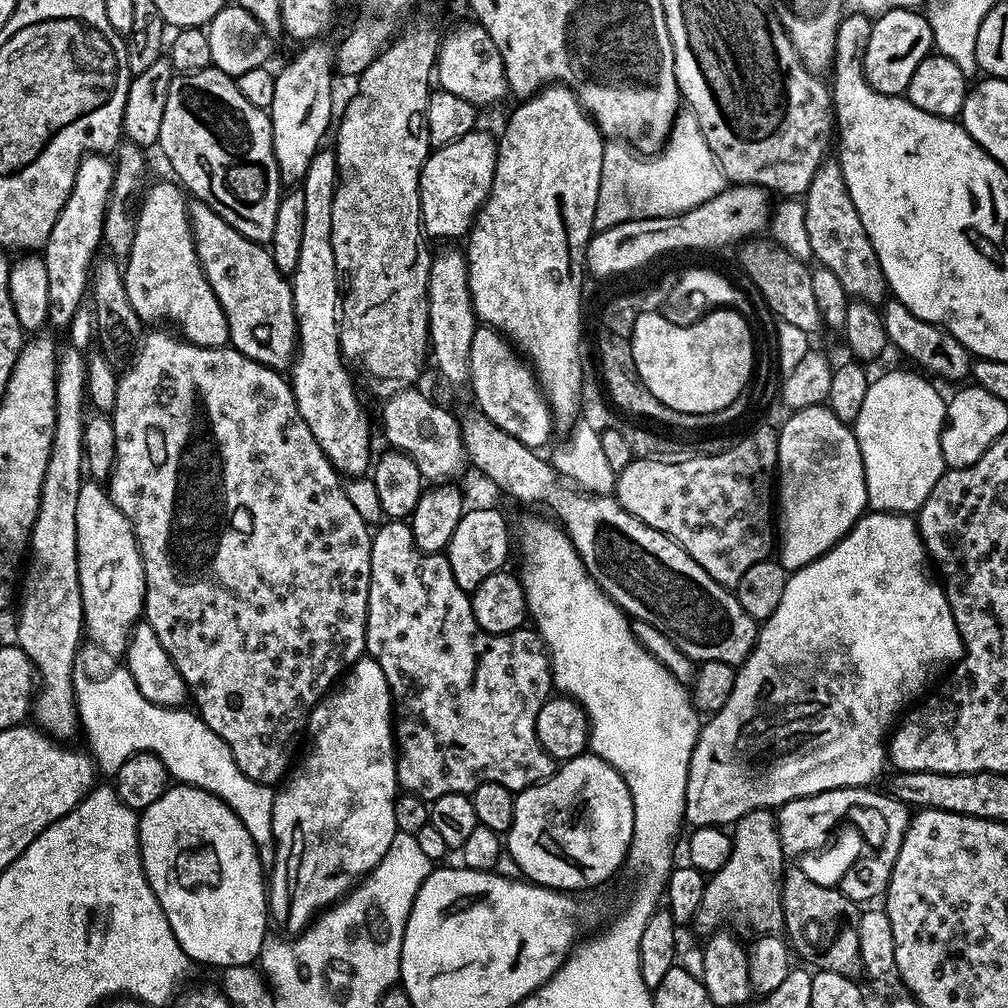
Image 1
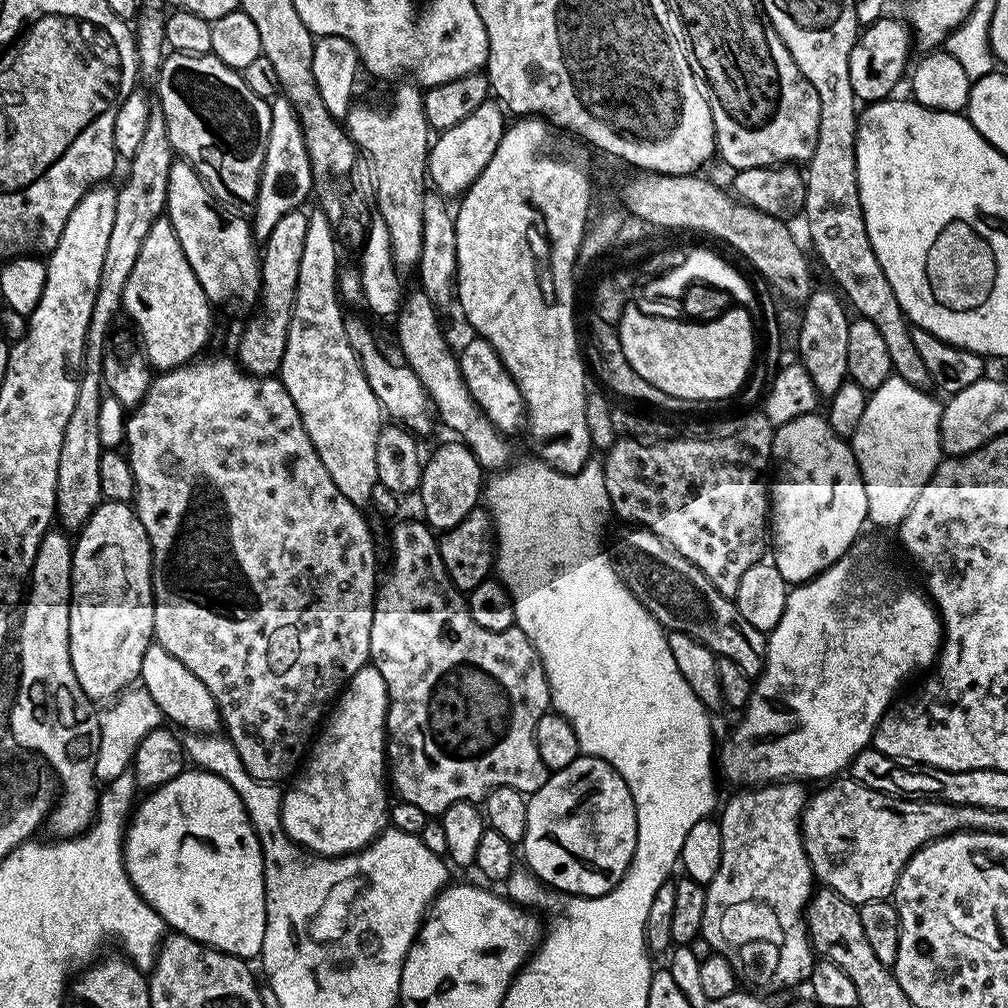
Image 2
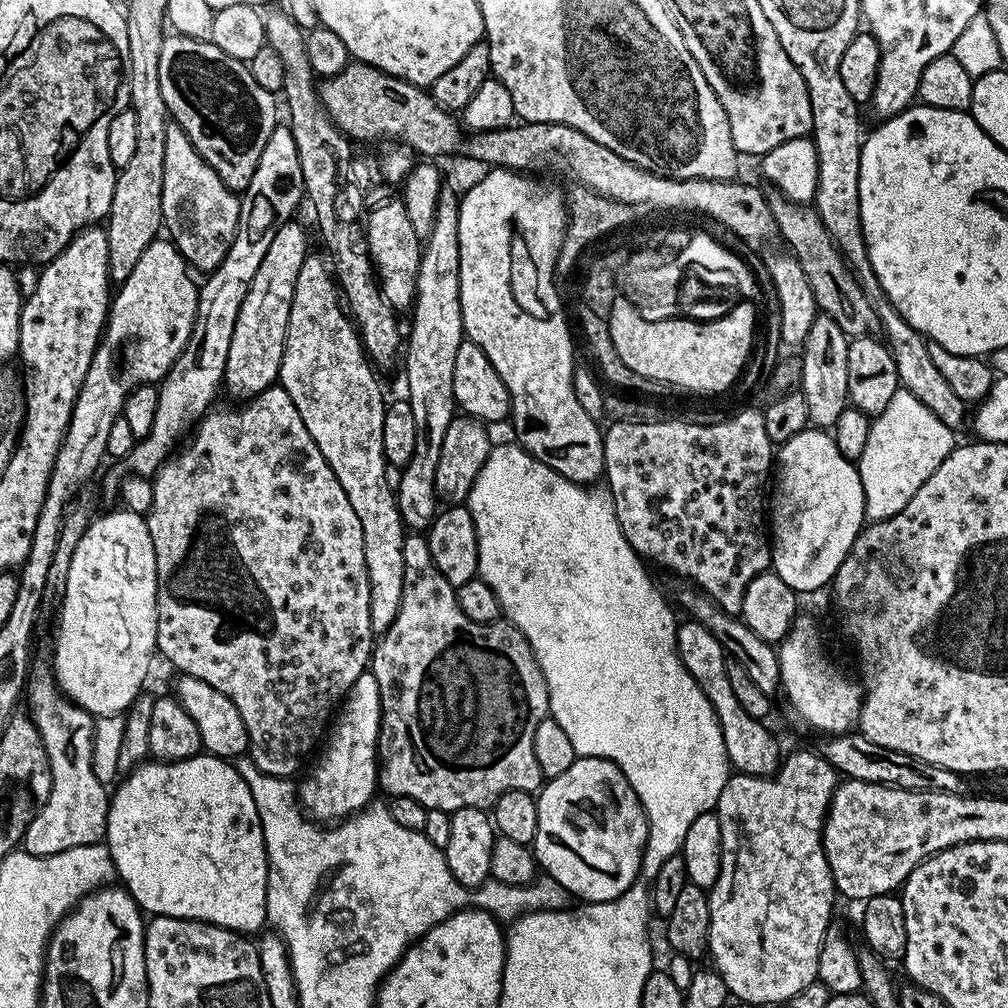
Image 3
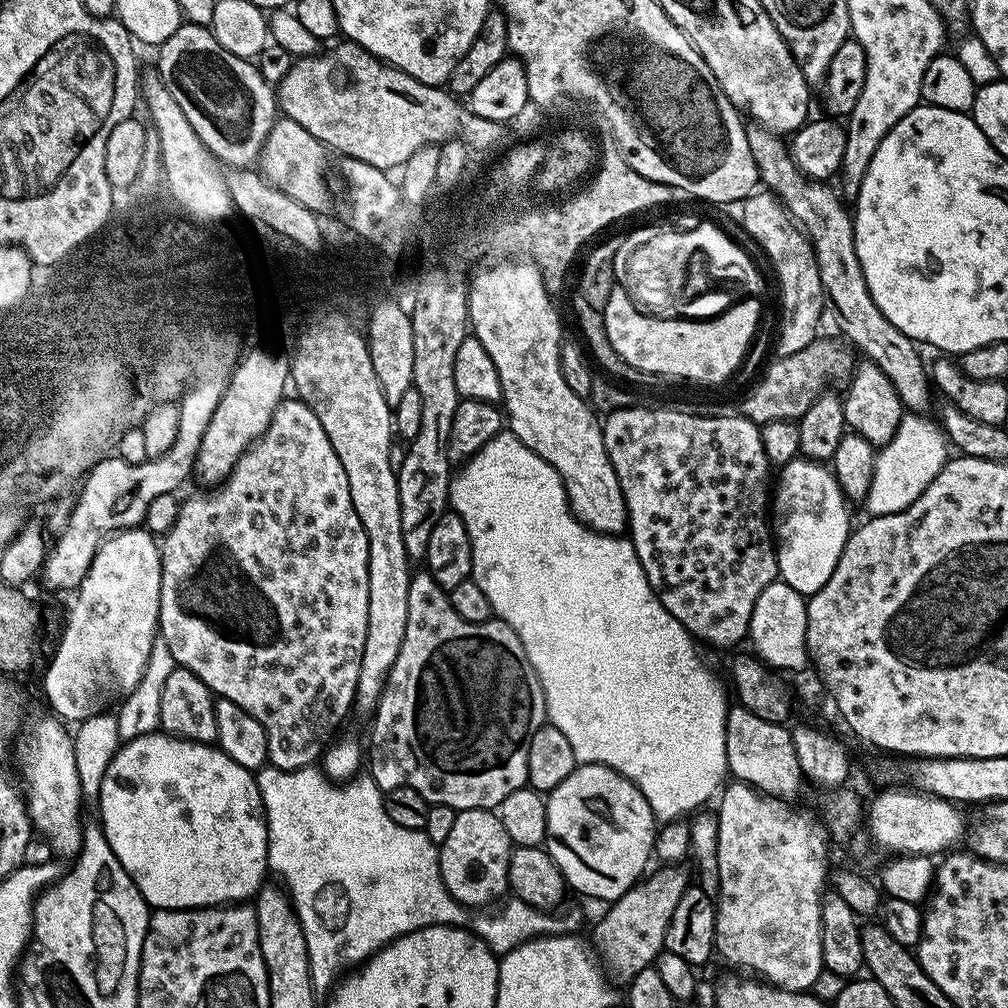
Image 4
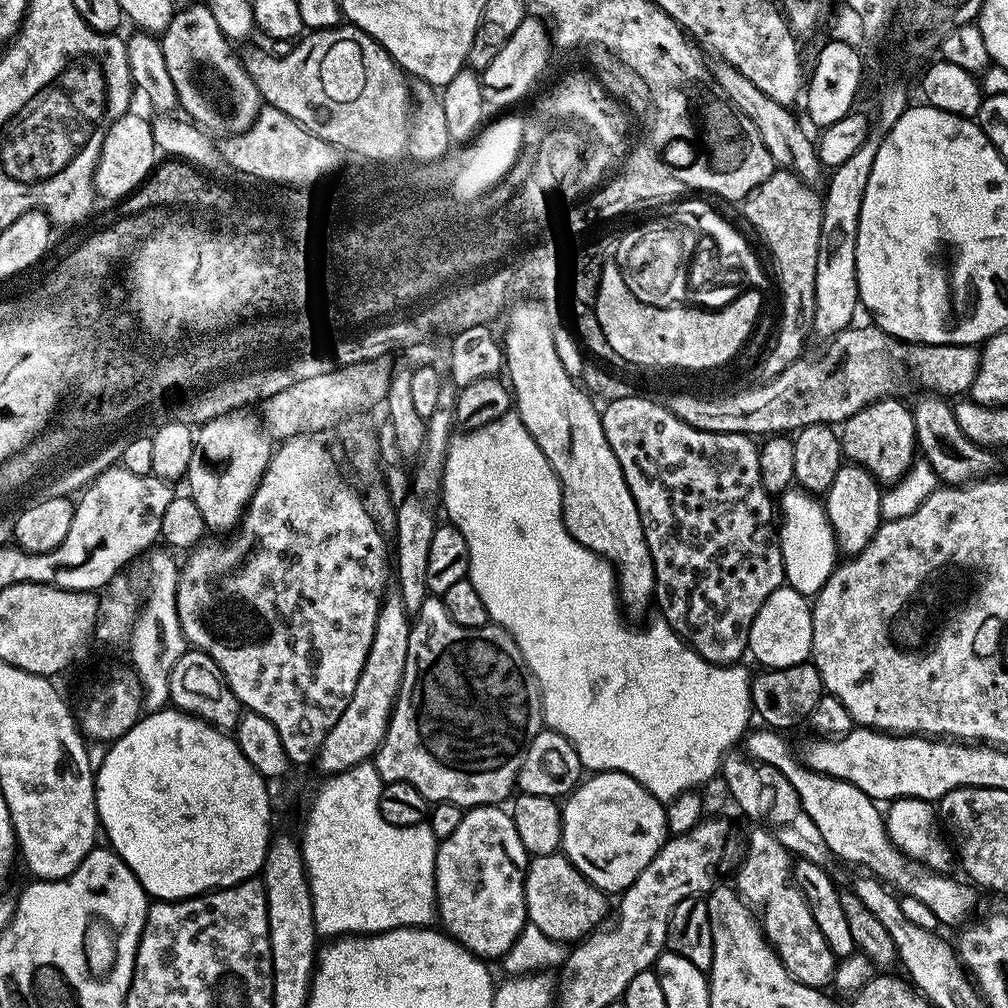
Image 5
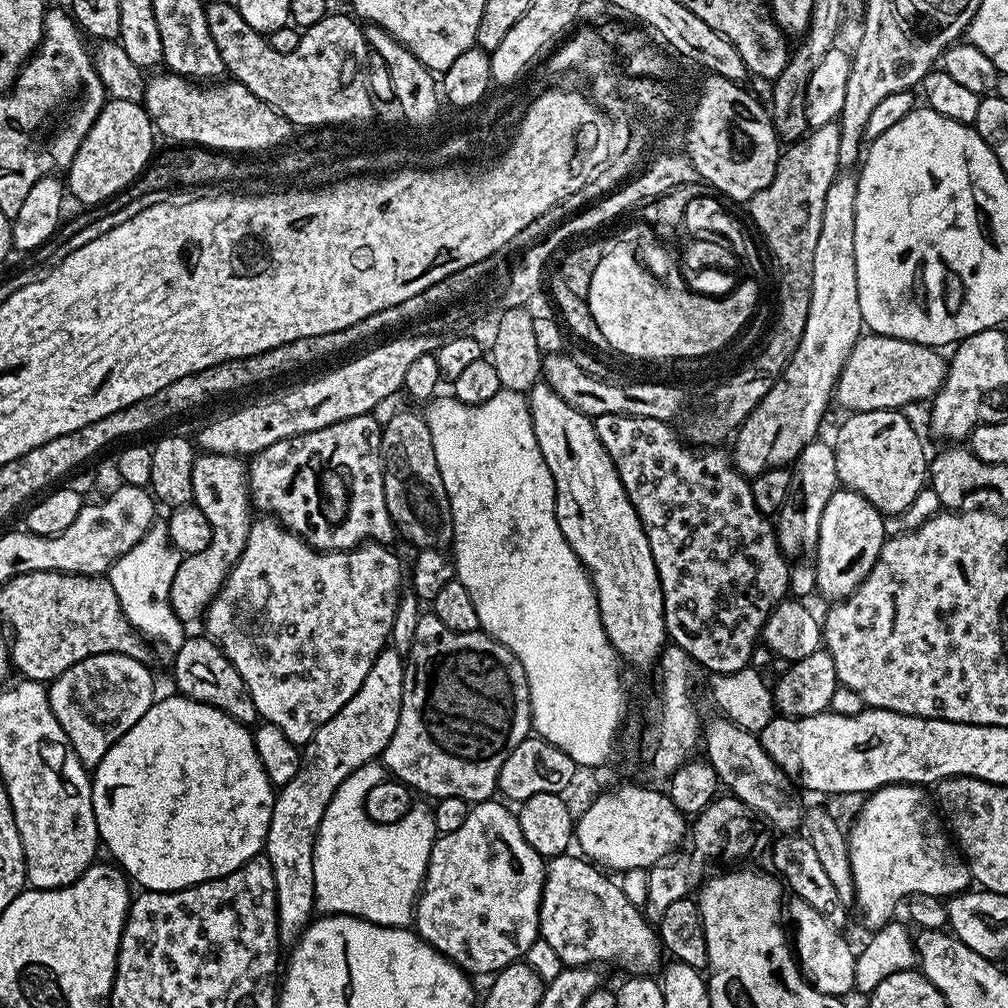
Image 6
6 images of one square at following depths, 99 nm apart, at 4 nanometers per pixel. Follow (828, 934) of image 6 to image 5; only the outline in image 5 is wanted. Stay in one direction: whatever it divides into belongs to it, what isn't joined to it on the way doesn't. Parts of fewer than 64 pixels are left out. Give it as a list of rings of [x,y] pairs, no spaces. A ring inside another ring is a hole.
[[[760,826],[757,828],[752,832],[749,831],[745,858],[740,864],[740,868],[734,873],[735,891],[740,893],[740,898],[745,904],[751,906],[758,913],[760,926],[764,930],[764,937],[775,948],[777,958],[784,963],[791,976],[803,982],[807,988],[823,989],[825,987],[823,984],[826,982],[828,984],[833,979],[833,969],[838,963],[837,957],[833,956],[826,946],[826,942],[814,922],[810,906],[804,901],[803,894],[800,893],[800,889],[796,887],[792,879],[793,854],[787,852],[767,829]]]

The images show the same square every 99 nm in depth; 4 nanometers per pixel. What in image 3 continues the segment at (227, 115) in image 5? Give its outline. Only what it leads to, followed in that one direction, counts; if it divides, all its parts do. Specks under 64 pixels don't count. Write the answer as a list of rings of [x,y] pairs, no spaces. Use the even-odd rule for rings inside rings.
[[[169,35],[162,46],[162,55],[158,61],[158,82],[162,85],[162,102],[166,102],[168,115],[182,130],[186,130],[186,138],[202,154],[202,158],[222,178],[230,191],[240,194],[246,186],[250,186],[250,178],[254,178],[254,170],[258,166],[258,158],[262,158],[262,149],[266,146],[266,138],[278,127],[276,120],[276,100],[273,93],[262,90],[258,82],[254,82],[254,74],[250,74],[248,64],[243,60],[231,57],[230,54],[212,43],[211,40],[186,38]]]

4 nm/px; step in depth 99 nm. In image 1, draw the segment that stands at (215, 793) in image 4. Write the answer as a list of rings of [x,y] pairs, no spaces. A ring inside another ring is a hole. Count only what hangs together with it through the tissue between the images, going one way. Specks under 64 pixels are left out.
[[[188,784],[169,787],[162,798],[143,809],[139,817],[144,877],[150,882],[170,922],[170,930],[174,930],[174,938],[178,938],[189,961],[213,964],[217,970],[252,964],[269,935],[270,913],[266,868],[246,826],[242,826],[240,819],[217,796]]]

